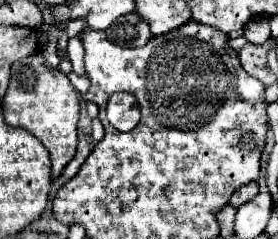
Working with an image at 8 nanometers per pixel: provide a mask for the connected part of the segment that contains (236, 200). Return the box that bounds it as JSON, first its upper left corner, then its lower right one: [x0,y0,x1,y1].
[230,181,260,209]

